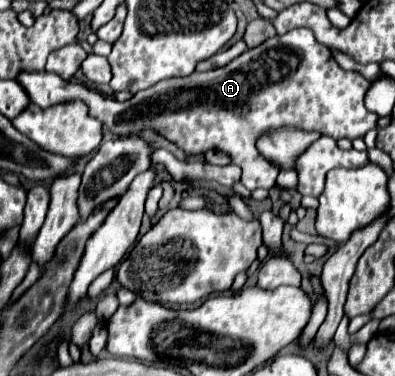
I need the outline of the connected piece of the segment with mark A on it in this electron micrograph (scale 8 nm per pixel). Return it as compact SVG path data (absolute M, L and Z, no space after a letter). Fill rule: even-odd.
M292 29L286 35L276 35L256 49L244 51L226 67L160 81L124 103L102 97L84 85L64 81L48 71L22 73L16 81L28 93L30 101L42 109L82 99L90 115L100 119L114 135L136 135L150 127L186 153L206 153L208 149L226 151L232 163L242 167L240 181L248 191L260 187L270 189L278 175L278 167L270 165L256 151L256 139L268 129L294 125L338 141L342 137L364 137L366 131L376 129L378 121L378 115L364 107L368 79L360 73L344 71L328 47L314 39L310 29Z

